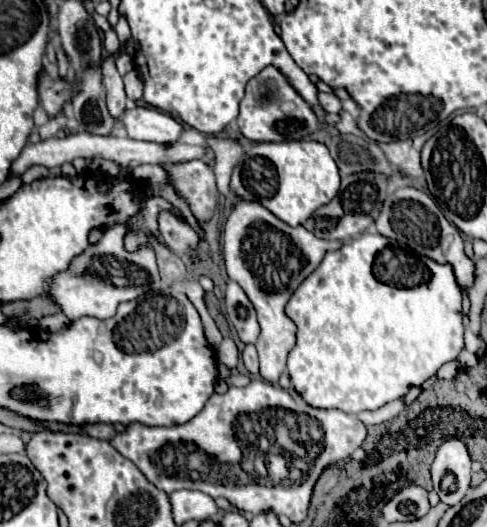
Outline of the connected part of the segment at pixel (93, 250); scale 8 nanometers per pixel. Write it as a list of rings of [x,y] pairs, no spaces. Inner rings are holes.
[[[112,226],[102,232],[102,240],[88,246],[80,256],[76,256],[66,272],[60,272],[50,282],[50,296],[60,304],[68,320],[78,320],[82,316],[110,318],[114,316],[118,304],[136,300],[138,296],[154,290],[158,292],[162,282],[156,266],[156,256],[150,248],[140,248],[136,252],[126,252],[122,238],[126,234],[124,226]]]

